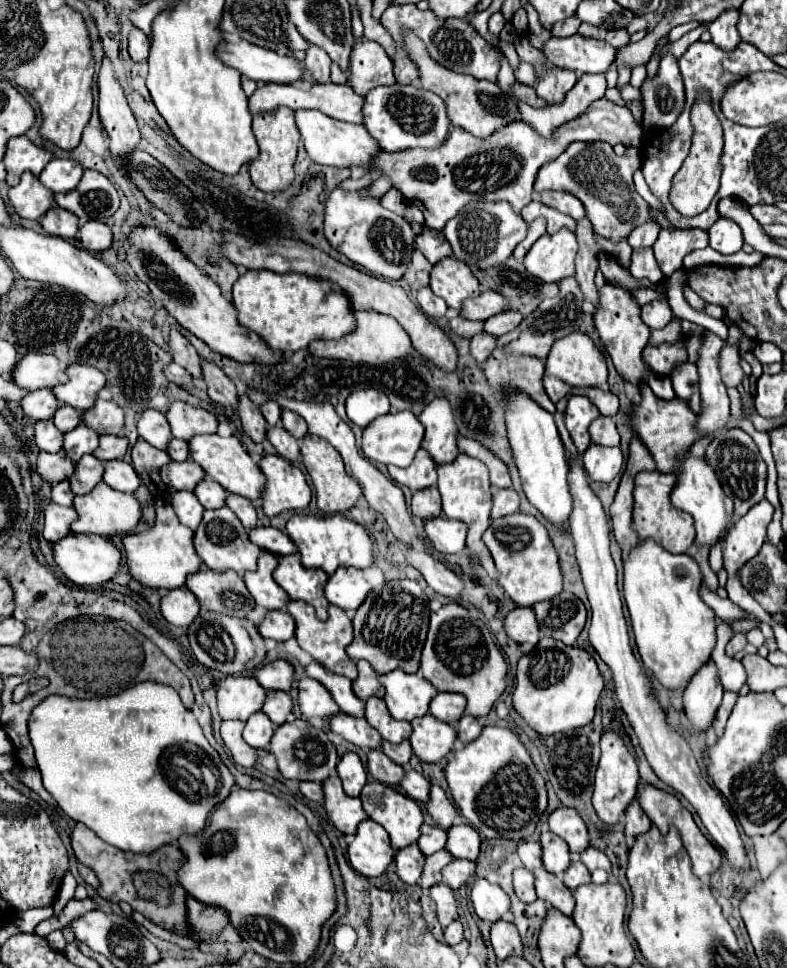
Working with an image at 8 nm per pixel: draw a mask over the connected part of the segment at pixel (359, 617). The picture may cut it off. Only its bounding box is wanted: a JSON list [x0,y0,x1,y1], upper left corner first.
[347,579,429,675]

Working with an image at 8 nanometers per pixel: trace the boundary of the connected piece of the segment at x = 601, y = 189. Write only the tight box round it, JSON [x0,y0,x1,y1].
[535,141,653,243]

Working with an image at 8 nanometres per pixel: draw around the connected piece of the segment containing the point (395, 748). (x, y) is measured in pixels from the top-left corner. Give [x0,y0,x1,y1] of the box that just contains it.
[381,739,413,765]

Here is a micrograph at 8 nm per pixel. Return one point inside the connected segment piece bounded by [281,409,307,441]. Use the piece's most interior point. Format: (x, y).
(294, 424)

